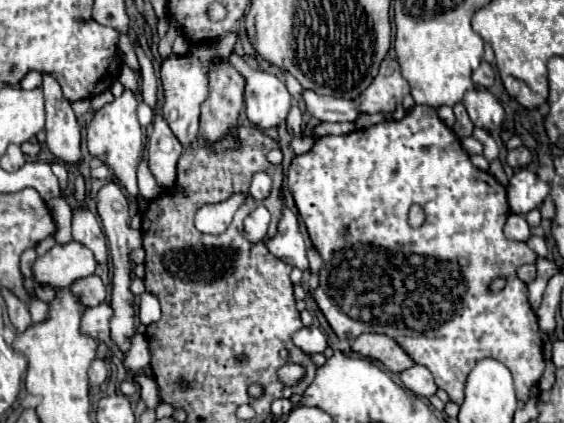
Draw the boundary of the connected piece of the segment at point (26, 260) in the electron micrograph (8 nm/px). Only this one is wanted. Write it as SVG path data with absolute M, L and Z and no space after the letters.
M31 247L31 249L27 249L23 255L21 255L21 273L25 275L25 277L31 277L31 265L33 265L33 261L35 261L35 257L37 257L37 251Z

